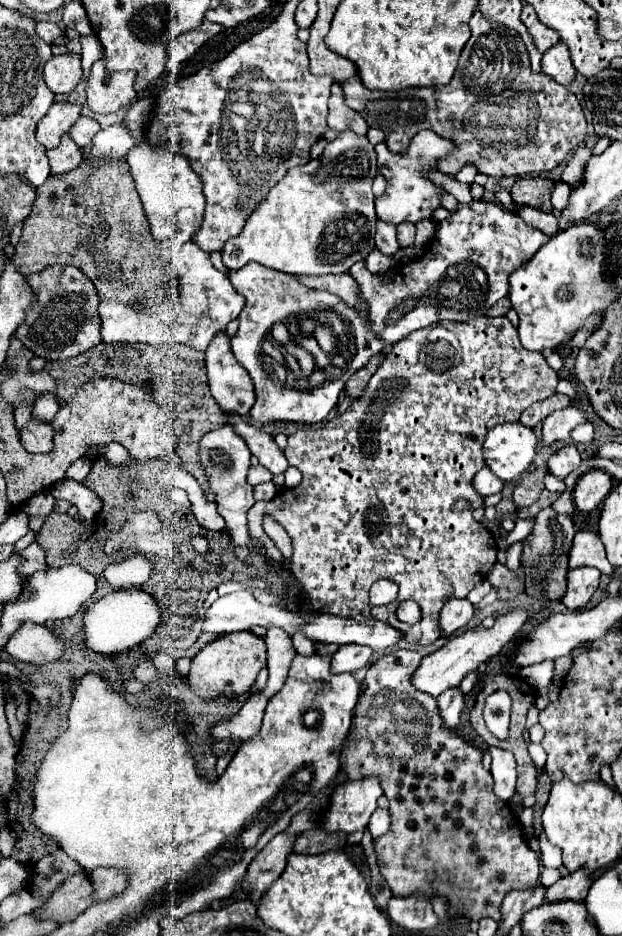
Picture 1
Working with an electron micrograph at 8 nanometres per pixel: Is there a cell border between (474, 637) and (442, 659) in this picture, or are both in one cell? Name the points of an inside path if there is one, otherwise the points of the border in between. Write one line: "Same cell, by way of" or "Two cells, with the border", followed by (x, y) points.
Same cell, by way of (459, 652)

